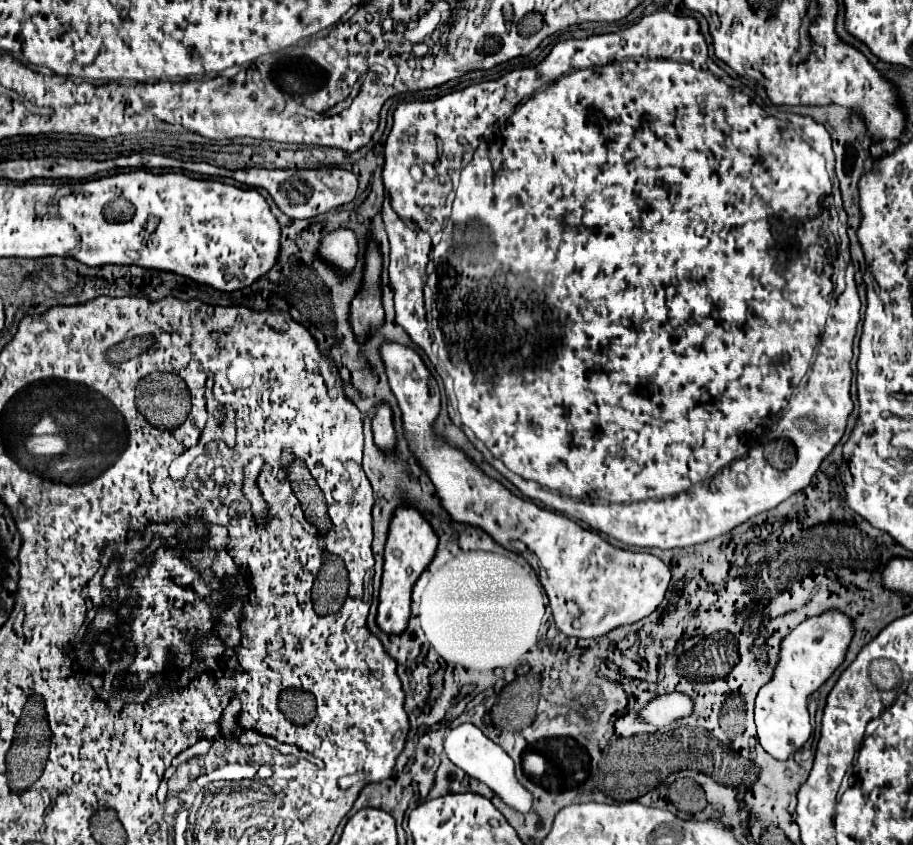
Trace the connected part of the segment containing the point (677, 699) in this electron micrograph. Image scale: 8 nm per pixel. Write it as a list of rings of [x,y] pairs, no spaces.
[[[670,693],[662,695],[654,701],[650,701],[642,711],[640,717],[652,725],[668,725],[674,719],[686,717],[692,713],[694,701],[682,693]]]

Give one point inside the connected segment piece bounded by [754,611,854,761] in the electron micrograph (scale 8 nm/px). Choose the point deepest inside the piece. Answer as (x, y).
(810, 653)

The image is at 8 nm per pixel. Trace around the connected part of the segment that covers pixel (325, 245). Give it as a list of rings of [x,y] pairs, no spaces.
[[[338,229],[322,239],[322,245],[318,249],[322,259],[340,269],[340,271],[352,271],[356,265],[356,253],[358,253],[358,243],[352,231],[348,229]]]

